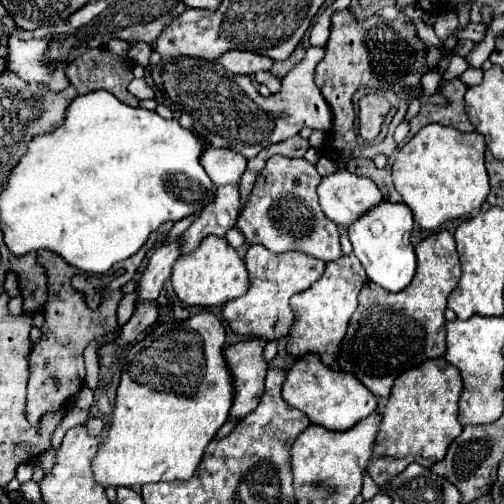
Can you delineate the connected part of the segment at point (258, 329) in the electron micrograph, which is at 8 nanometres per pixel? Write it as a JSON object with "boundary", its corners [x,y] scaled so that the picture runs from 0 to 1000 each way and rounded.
{"boundary":[[[496,486],[488,502],[488,530],[496,542],[496,573],[488,585],[452,597],[440,609],[440,625],[452,637],[456,653],[476,665],[496,665],[496,669],[520,669],[520,673],[560,673],[575,661],[579,641],[583,641],[583,617],[575,609],[575,589],[607,577],[619,562],[627,562],[643,538],[647,522],[595,502],[595,498],[571,498],[544,506],[532,498],[524,486]]]}

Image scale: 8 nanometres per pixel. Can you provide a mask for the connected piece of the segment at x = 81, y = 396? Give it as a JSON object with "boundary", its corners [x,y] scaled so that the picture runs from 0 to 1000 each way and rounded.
{"boundary":[[[167,768],[167,772],[151,784],[151,808],[163,812],[163,815],[175,815],[175,812],[183,808],[183,800],[187,800],[187,780]]]}

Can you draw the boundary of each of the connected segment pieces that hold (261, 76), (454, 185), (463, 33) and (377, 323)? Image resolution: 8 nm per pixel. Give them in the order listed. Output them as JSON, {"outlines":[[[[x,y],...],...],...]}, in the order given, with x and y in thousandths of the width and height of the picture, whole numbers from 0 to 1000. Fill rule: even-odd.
{"outlines":[[[[524,141],[524,145],[508,145],[504,157],[508,157],[512,165],[528,165],[538,185],[550,185],[558,175],[558,157],[540,149],[540,145],[528,145],[528,141]]],[[[853,244],[837,252],[790,304],[778,327],[782,371],[837,454],[865,454],[889,435],[937,427],[972,387],[960,331],[960,272],[948,260],[917,264],[901,252]]],[[[933,46],[927,54],[911,62],[907,67],[909,79],[937,79],[942,85],[954,83],[964,67],[968,54],[962,48],[950,46]],[[929,58],[929,62],[925,62]]],[[[873,458],[825,486],[829,534],[821,558],[794,581],[774,581],[746,562],[726,562],[710,585],[710,613],[694,633],[679,692],[675,728],[702,740],[742,784],[770,788],[786,748],[845,712],[885,700],[885,629],[889,585],[917,550],[913,514],[897,458]]]]}

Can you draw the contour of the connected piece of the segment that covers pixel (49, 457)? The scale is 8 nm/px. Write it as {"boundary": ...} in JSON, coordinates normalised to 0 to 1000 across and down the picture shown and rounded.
{"boundary":[[[95,891],[95,895],[87,895],[87,899],[79,903],[75,915],[79,915],[87,938],[95,938],[95,935],[107,927],[107,919],[111,919],[111,903],[115,903],[115,891]]]}

